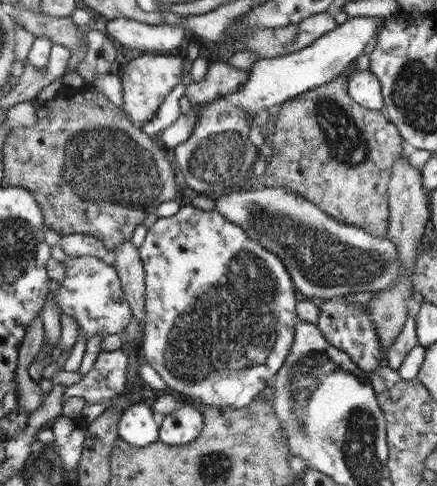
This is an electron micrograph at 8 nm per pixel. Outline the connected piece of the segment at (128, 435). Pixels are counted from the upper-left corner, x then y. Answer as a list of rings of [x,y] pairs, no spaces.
[[[145,403],[134,404],[121,413],[117,423],[119,438],[136,447],[146,447],[159,440],[159,426],[154,420],[153,408]]]

